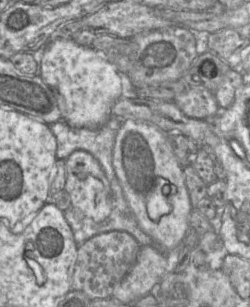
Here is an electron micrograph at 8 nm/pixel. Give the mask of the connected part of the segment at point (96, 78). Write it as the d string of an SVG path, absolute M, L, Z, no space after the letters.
M53 38L42 50L39 75L52 90L61 111L62 120L74 128L97 129L111 117L113 104L121 98L122 82L117 68L99 51L78 45L72 39Z

